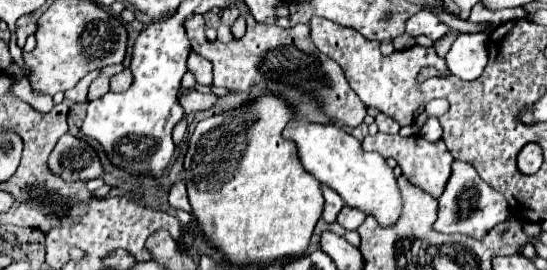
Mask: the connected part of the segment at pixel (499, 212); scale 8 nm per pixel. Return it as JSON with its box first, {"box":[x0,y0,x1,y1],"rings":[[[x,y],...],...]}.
{"box":[435,160,509,238],"rings":[[[453,160],[451,178],[443,194],[439,196],[439,218],[435,222],[435,230],[443,234],[461,232],[473,238],[483,238],[493,226],[505,222],[507,218],[509,218],[509,208],[503,194],[499,194],[487,182],[483,182],[473,164],[463,160]]]}

